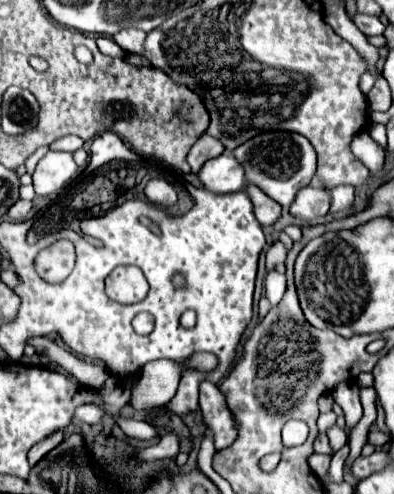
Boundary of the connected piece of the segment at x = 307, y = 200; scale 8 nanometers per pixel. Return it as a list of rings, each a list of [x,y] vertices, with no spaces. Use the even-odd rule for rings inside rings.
[[[304,188],[298,192],[294,204],[290,206],[290,214],[304,224],[320,224],[328,214],[330,196],[326,188]]]

